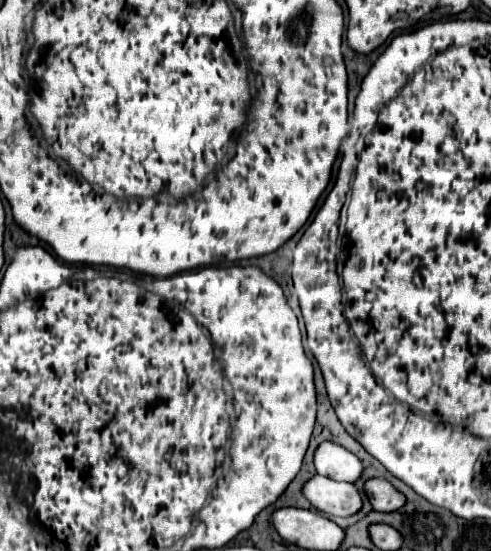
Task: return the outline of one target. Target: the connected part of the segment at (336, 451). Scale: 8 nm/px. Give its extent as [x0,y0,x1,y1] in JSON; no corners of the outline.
[315,441,363,483]

